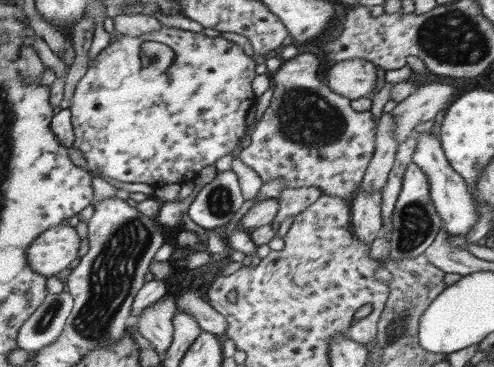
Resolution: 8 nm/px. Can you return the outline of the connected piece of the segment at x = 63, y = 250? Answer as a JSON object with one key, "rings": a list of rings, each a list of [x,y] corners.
{"rings":[[[68,223],[48,228],[28,246],[28,265],[47,279],[60,275],[77,259],[80,241],[78,231]]]}

